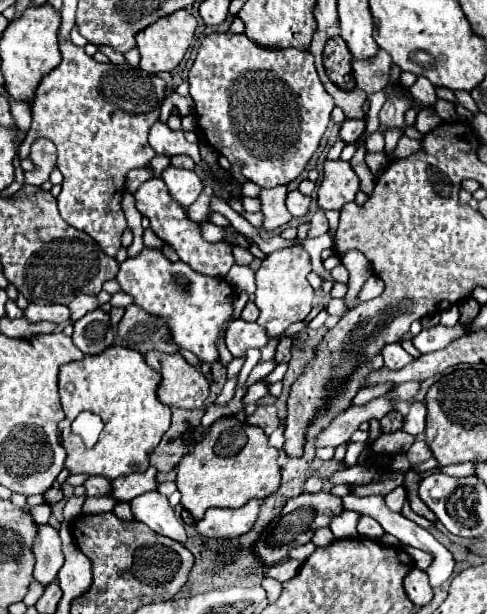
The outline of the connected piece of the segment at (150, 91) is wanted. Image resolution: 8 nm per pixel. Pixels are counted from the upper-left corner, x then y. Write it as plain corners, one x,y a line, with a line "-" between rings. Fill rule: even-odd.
60,40
62,62
42,78
40,86
34,92
30,102
32,106
32,126
26,134
24,144
20,144
18,158
24,160
32,144
32,138
48,138
58,148
56,168
62,172
62,192
58,196
60,216
74,228
92,236
98,246
108,256
116,256
122,242
122,232
128,228
124,212
120,208
120,198
124,194
126,172
132,168
142,168
154,158
154,150
148,146
148,132
160,116
160,106
164,102
164,80
154,74
148,74
130,64
98,64
94,62
84,48
76,48
72,42

